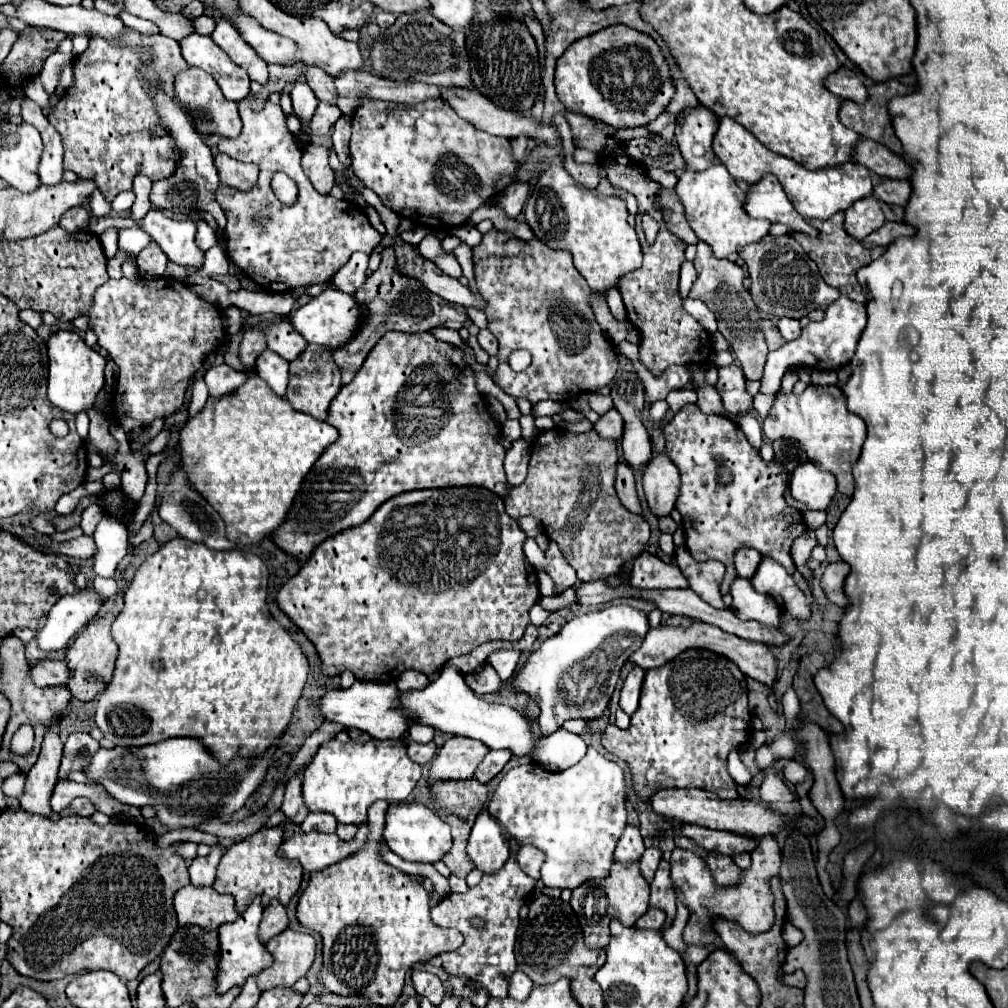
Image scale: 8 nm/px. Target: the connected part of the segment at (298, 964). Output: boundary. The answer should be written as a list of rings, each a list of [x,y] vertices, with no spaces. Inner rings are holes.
[[[288,928],[268,940],[266,950],[274,956],[274,964],[256,976],[258,988],[262,992],[276,986],[294,986],[294,982],[300,980],[314,962],[316,940],[308,934],[300,934]]]

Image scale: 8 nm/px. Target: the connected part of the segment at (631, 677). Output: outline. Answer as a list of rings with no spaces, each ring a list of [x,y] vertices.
[[[634,666],[630,670],[630,674],[624,680],[622,692],[620,692],[620,708],[626,714],[634,714],[638,708],[638,698],[640,698],[640,690],[642,690],[642,682],[644,682],[644,670]]]

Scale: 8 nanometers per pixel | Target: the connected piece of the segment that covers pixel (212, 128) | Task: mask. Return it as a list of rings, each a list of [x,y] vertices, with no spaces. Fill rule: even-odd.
[[[188,68],[186,72],[182,72],[178,78],[176,78],[176,96],[180,98],[180,102],[188,104],[190,108],[196,108],[196,110],[206,110],[208,116],[212,120],[200,120],[196,118],[196,130],[204,136],[210,136],[210,134],[220,134],[220,136],[226,136],[226,138],[236,138],[242,130],[242,120],[240,120],[240,114],[238,114],[238,104],[236,102],[228,102],[224,98],[224,94],[220,92],[216,80],[200,70],[200,68]]]

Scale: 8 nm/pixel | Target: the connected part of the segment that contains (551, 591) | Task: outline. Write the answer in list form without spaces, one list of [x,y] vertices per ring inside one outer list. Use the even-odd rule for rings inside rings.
[[[538,572],[538,584],[541,596],[555,596],[555,586],[552,579],[545,572]]]

